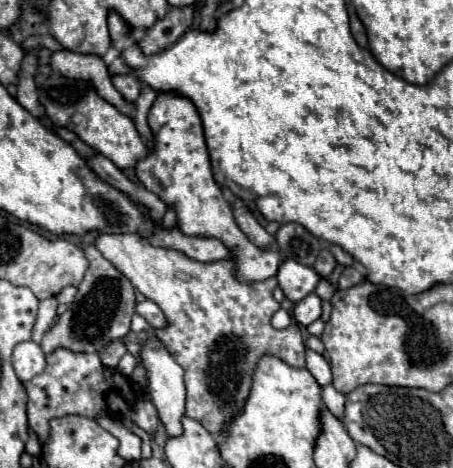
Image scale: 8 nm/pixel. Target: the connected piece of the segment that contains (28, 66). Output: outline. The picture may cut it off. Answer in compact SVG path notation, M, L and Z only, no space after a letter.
M29 53L23 63L21 63L21 71L19 71L19 83L17 83L17 101L35 117L45 117L43 107L39 105L37 99L37 89L35 89L35 81L33 81L33 73L37 69L37 59Z

